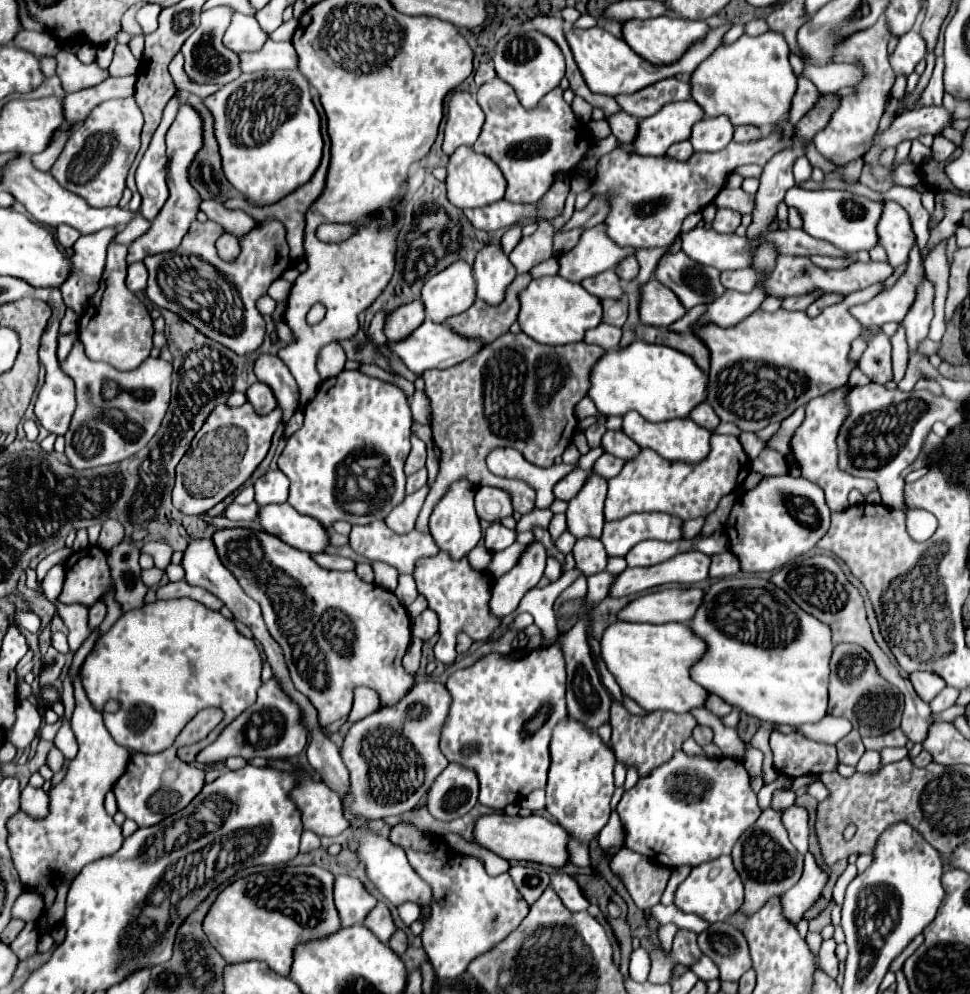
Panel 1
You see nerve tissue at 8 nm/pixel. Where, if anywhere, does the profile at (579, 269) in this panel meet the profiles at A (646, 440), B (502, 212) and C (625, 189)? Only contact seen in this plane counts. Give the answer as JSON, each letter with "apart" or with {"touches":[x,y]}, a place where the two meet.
{"A":"apart","B":"apart","C":{"touches":[613,240]}}

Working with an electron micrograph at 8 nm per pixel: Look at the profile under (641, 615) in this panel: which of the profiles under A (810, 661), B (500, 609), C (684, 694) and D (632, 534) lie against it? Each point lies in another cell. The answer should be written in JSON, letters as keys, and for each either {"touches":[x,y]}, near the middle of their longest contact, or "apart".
{"A":{"touches":[698,605]},"B":"apart","C":{"touches":[653,623]},"D":"apart"}

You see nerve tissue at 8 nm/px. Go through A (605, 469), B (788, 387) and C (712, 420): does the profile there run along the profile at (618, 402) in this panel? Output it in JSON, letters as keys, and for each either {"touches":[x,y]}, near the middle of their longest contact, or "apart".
{"A":"apart","B":{"touches":[706,387]},"C":{"touches":[695,406]}}

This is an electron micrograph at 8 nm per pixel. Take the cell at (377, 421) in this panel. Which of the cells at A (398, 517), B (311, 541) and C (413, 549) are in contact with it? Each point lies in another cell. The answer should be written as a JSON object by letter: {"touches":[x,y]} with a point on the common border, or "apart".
{"A":{"touches":[394,507]},"B":{"touches":[308,516]},"C":{"touches":[367,523]}}

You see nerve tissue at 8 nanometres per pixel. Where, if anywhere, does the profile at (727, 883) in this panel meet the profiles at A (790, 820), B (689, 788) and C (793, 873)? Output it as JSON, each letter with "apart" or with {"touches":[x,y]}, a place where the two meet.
{"A":"apart","B":{"touches":[711,860]},"C":{"touches":[740,880]}}

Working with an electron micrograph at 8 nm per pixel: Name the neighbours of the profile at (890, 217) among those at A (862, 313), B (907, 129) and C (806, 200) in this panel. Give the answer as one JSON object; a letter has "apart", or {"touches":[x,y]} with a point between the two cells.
{"A":{"touches":[910,250]},"B":"apart","C":{"touches":[877,223]}}

